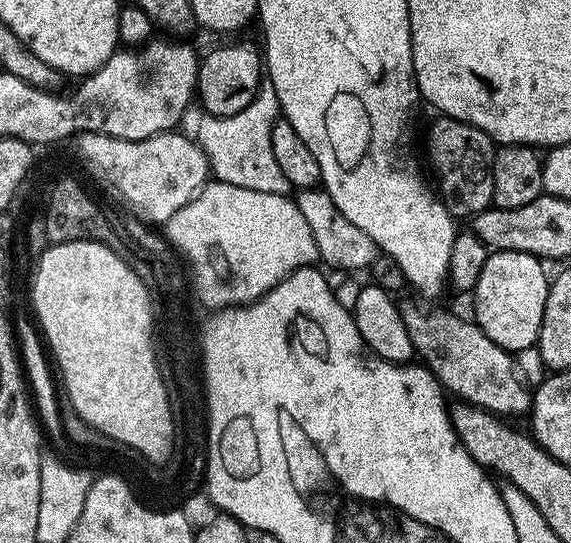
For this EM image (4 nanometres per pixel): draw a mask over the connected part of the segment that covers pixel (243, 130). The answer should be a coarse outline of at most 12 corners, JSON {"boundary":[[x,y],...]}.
{"boundary":[[268,78],[229,117],[200,115],[195,140],[212,175],[286,195],[271,132],[279,98]]}

